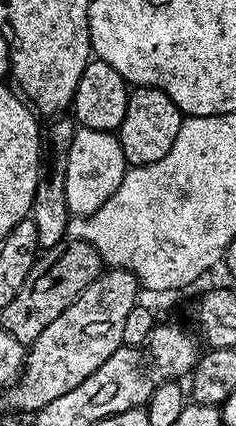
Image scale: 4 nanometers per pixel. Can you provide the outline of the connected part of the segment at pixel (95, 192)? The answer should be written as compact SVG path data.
M76 128L73 147L69 147L65 167L65 203L71 217L88 217L97 211L121 187L121 179L128 171L127 160L121 151L121 143L114 132Z

